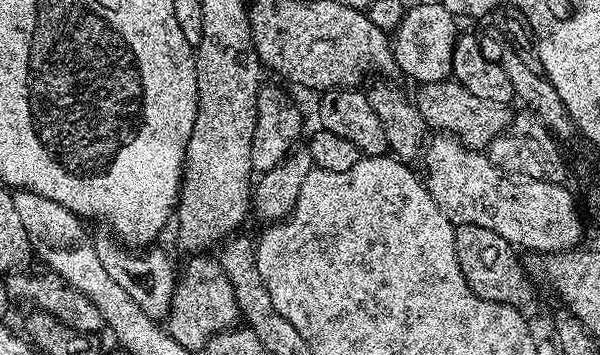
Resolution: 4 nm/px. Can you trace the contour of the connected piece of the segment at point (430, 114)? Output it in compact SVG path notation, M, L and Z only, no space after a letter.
M455 81L426 83L419 90L420 92L414 96L414 102L427 126L437 132L453 135L465 147L487 148L494 137L498 137L512 124L514 118L514 111L511 111L513 108L509 104L482 101L482 97L474 97L470 89Z

